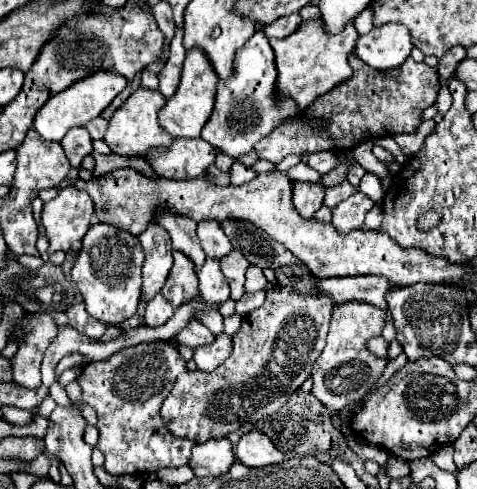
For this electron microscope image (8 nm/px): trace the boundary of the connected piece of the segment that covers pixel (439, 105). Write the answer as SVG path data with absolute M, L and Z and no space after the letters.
M442 86L441 89L439 90L436 99L436 104L434 104L434 106L436 106L438 112L441 115L444 115L449 110L451 104L452 104L452 97L448 90L448 87Z

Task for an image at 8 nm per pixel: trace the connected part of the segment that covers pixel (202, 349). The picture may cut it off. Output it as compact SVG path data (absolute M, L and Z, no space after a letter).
M218 334L212 344L204 344L194 348L194 362L200 370L210 372L210 368L216 368L216 364L222 364L224 358L228 358L228 352L232 350L232 340L228 334Z

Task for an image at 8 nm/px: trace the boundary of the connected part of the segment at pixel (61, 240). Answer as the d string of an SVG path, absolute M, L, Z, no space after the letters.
M66 186L50 202L44 202L42 208L42 226L48 238L48 252L56 250L80 250L82 236L90 228L94 216L94 202L76 186Z

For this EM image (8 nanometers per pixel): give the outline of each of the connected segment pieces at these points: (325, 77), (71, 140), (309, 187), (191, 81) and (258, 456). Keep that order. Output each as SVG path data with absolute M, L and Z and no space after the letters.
M320 20L302 22L300 28L288 38L272 38L270 46L274 48L274 62L278 70L276 96L292 98L296 102L296 108L306 110L306 106L310 106L318 96L332 90L342 80L348 80L348 76L352 76L348 56L354 50L356 38L358 34L354 30L354 24L350 24L336 36L328 36L324 34L324 28L320 28Z
M84 126L70 128L70 132L62 138L60 144L70 160L70 166L74 166L74 168L78 168L82 158L92 152L92 138Z
M292 182L292 202L294 208L298 210L298 214L302 218L312 218L314 212L322 206L324 200L324 186L320 182L312 184L312 182Z
M190 48L186 52L184 68L182 68L182 78L176 94L166 102L166 106L160 110L160 126L172 134L174 138L198 138L204 124L208 122L208 116L212 114L214 100L216 100L216 84L218 84L218 74L214 72L208 56L200 52L200 48Z
M260 430L246 432L236 444L236 458L252 468L270 466L284 460L284 454Z

